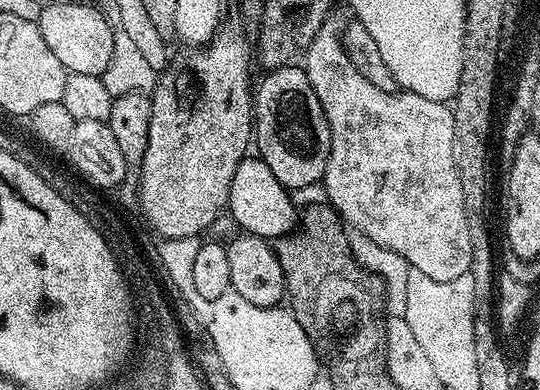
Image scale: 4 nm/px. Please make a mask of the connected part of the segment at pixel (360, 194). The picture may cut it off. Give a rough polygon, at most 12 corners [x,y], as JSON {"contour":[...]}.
{"contour":[[325,26],[321,188],[436,282],[471,271],[455,113],[386,93]]}

